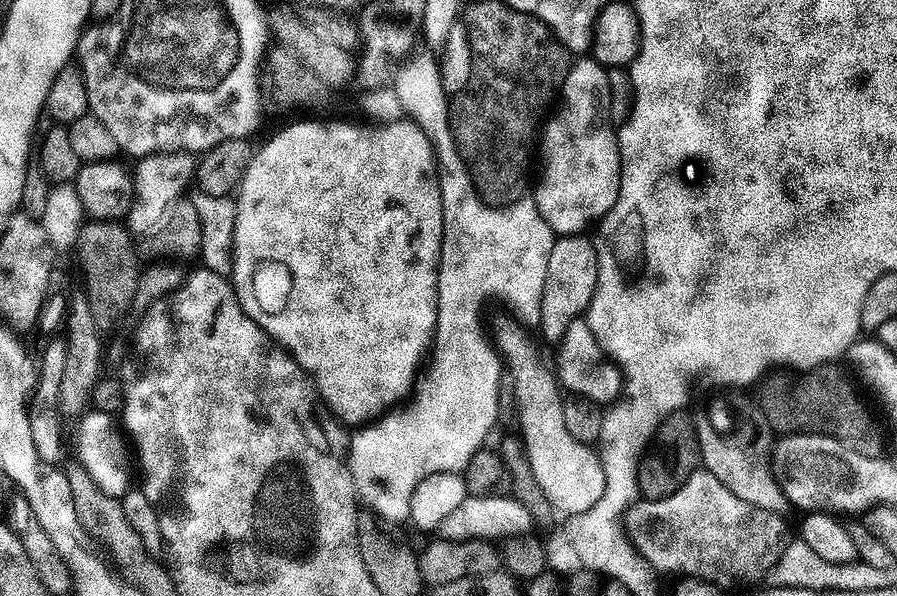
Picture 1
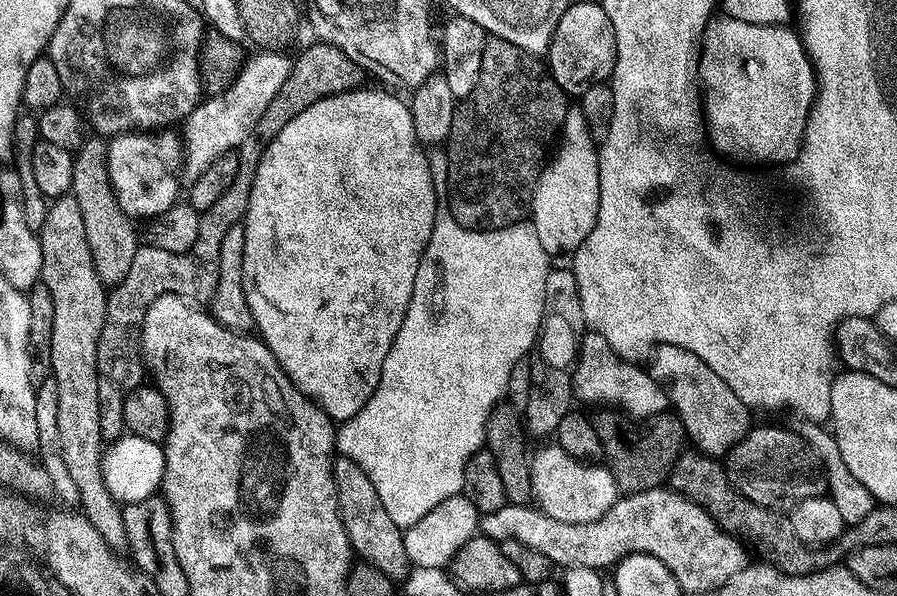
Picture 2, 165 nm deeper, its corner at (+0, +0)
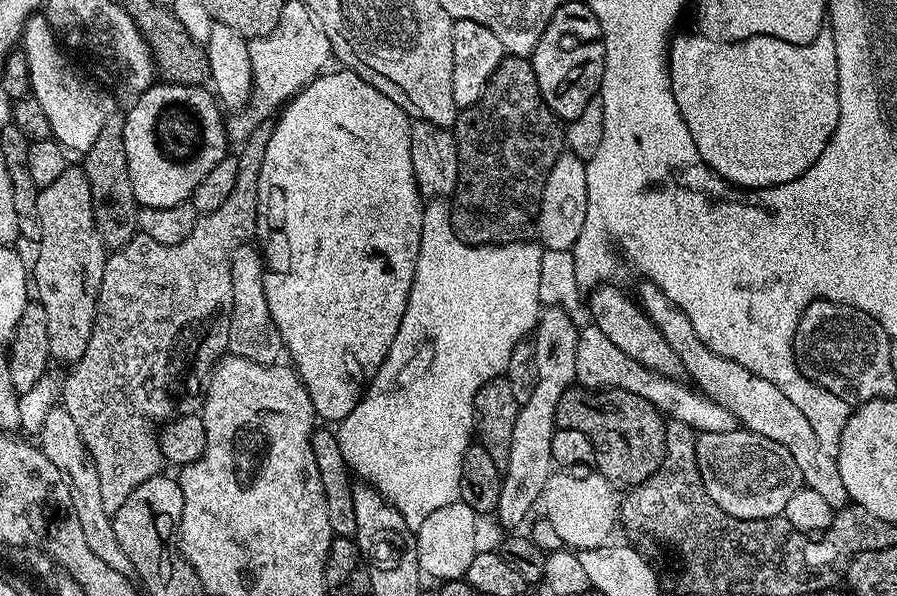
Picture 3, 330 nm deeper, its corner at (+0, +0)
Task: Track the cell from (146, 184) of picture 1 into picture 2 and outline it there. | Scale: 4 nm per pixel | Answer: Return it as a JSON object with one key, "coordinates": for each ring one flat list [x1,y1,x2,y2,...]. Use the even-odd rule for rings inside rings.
{"coordinates":[[260,50,257,56,249,55,244,61,240,75,219,94,201,99,191,114,182,121,182,180,185,185,192,184,214,158,239,149,241,142,254,130,254,122,262,118,266,106,270,106,274,94,278,94,282,82,292,69,292,60,284,57,280,50]]}

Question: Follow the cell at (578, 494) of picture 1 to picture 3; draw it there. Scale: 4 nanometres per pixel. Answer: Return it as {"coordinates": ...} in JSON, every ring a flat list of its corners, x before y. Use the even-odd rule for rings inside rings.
{"coordinates":[[572,470,553,471,542,497,543,515,548,517,564,546,572,550,599,548,609,543,612,527,617,527,620,500,617,489,595,470,577,474]]}

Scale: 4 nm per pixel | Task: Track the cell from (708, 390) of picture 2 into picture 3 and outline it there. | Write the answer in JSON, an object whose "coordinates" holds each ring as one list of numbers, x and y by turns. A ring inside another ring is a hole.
{"coordinates":[[605,282,591,289,589,296,592,297,589,300,587,297,586,300,586,308,588,304,589,310,592,311,591,323,596,324,598,330,602,330,602,334,606,334,606,338,610,338,610,342,614,342,618,350,622,350,622,354,630,354,634,362,642,362,642,366,663,376,683,377,685,370,678,354,670,348,666,338,654,326,654,322,650,322,644,309,633,297,631,300,622,289,615,288,614,285,615,283]]}

